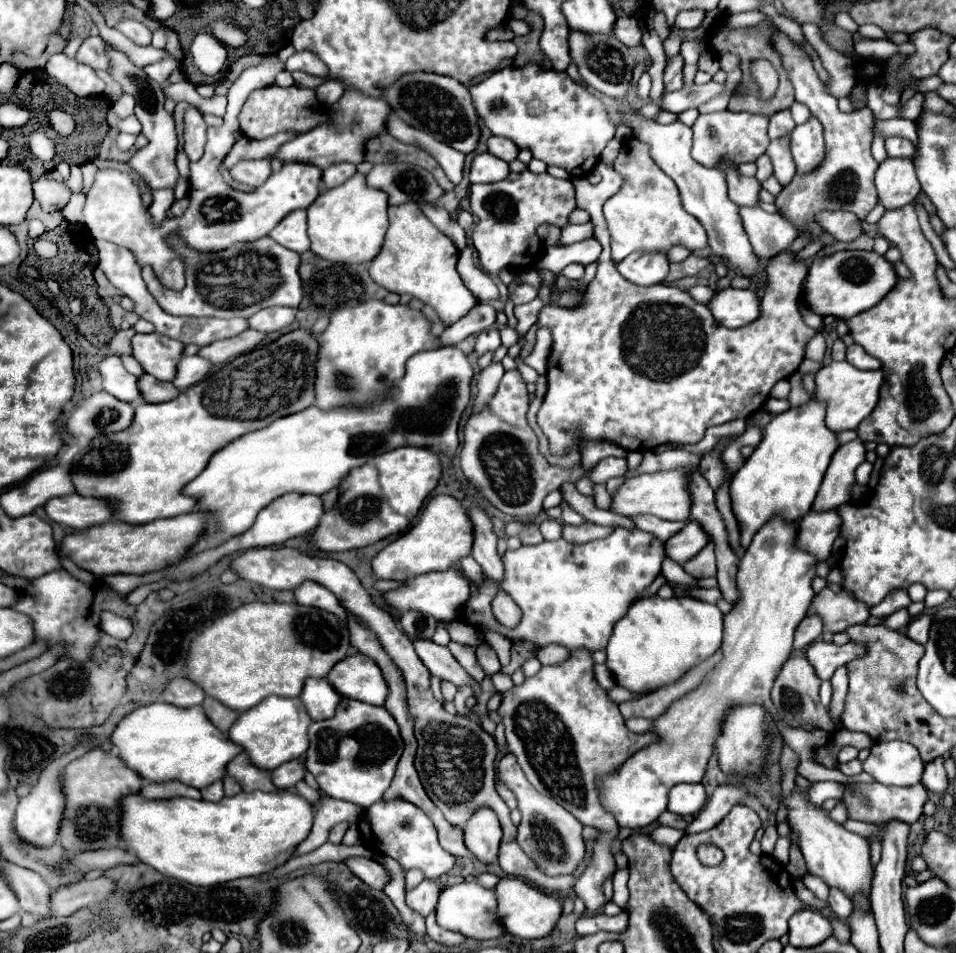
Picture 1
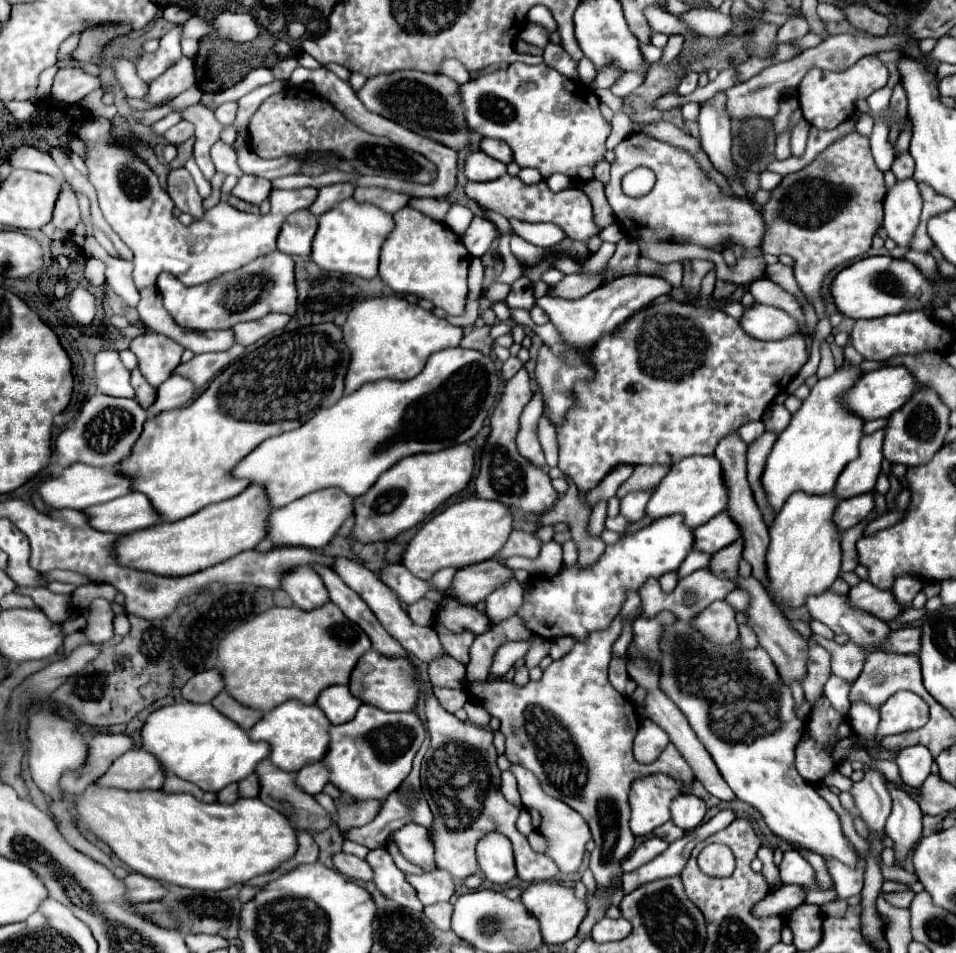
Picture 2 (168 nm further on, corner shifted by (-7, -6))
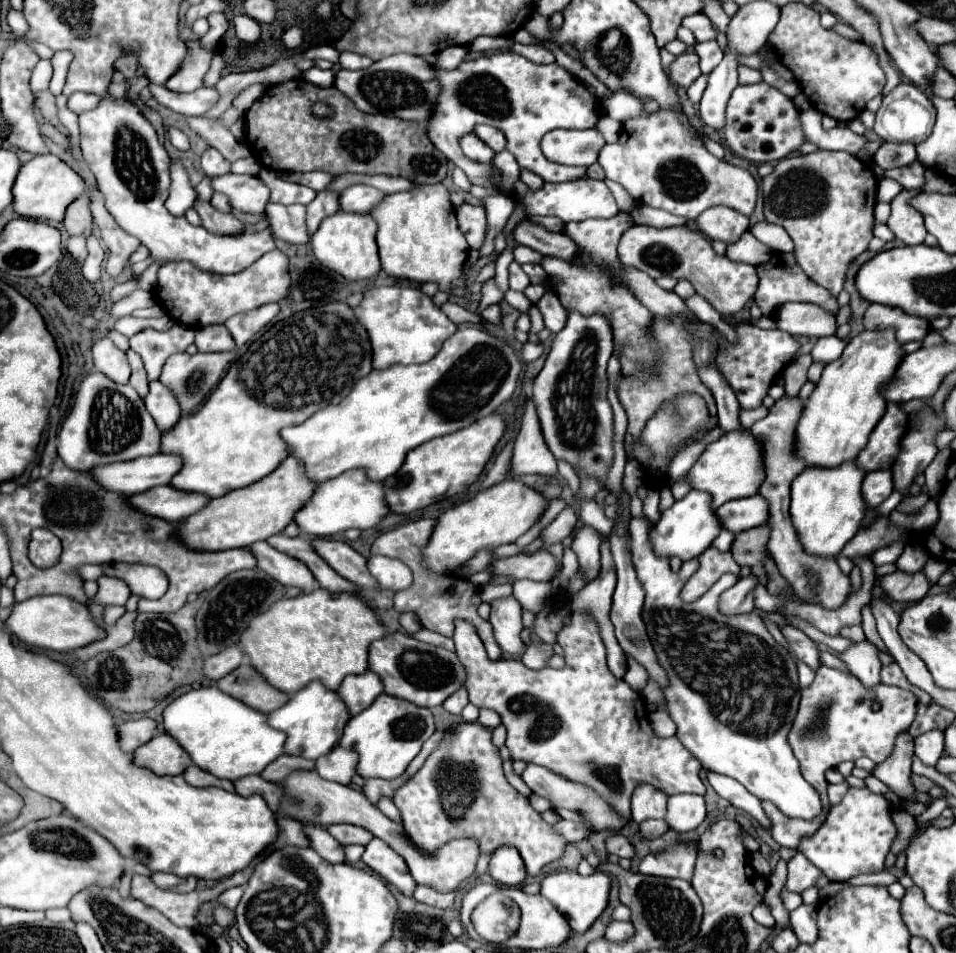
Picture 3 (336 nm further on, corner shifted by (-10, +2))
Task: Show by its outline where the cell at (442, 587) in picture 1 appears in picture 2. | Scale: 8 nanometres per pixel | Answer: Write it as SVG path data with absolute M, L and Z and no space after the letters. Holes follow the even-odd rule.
M487 559L461 569L453 581L453 599L461 605L477 605L495 589L507 585L515 577L513 569L495 559Z

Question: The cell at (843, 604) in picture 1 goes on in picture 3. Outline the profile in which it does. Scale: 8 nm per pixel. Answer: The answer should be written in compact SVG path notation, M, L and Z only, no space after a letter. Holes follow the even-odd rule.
M894 571L890 575L880 577L878 585L890 599L900 601L900 603L916 603L930 589L930 583L928 583L928 579L926 579L926 575L922 571L914 573L914 575Z

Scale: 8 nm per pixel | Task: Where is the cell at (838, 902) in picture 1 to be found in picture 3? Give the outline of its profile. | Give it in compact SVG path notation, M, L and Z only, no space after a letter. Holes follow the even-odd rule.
M848 789L840 805L830 809L830 815L822 827L808 839L802 839L798 851L802 851L830 881L850 881L862 873L880 873L884 859L890 851L890 843L896 837L896 827L890 819L890 807L882 795L864 789Z

